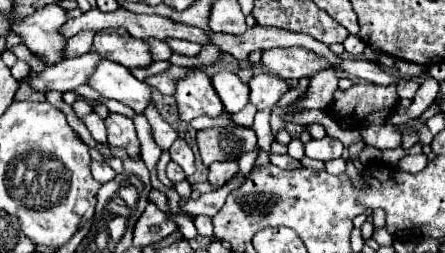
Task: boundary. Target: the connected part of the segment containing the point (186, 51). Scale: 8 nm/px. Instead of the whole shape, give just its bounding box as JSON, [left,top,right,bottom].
[166,39,200,57]

